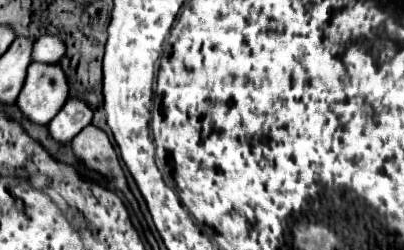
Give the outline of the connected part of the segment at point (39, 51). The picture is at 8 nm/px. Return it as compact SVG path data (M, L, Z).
M45 35L45 37L39 37L35 41L35 47L33 47L33 61L39 61L39 63L57 63L63 55L65 55L65 43L63 39L55 37L55 35Z

